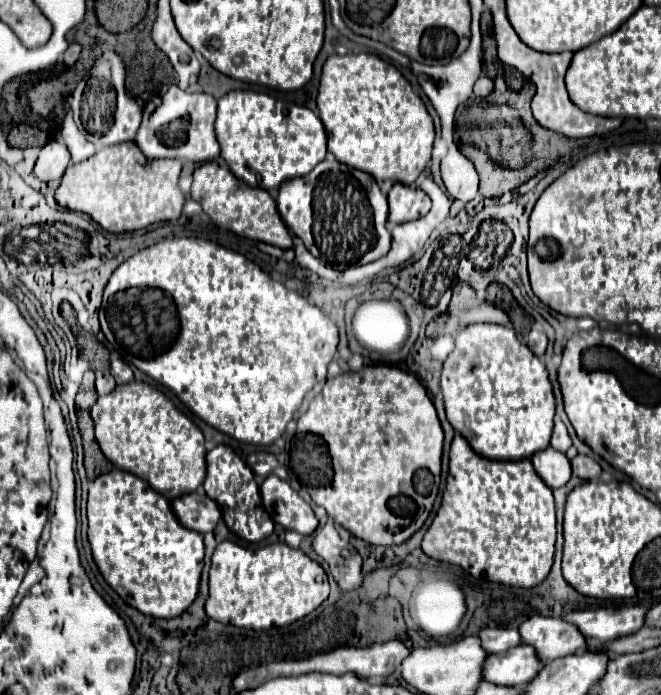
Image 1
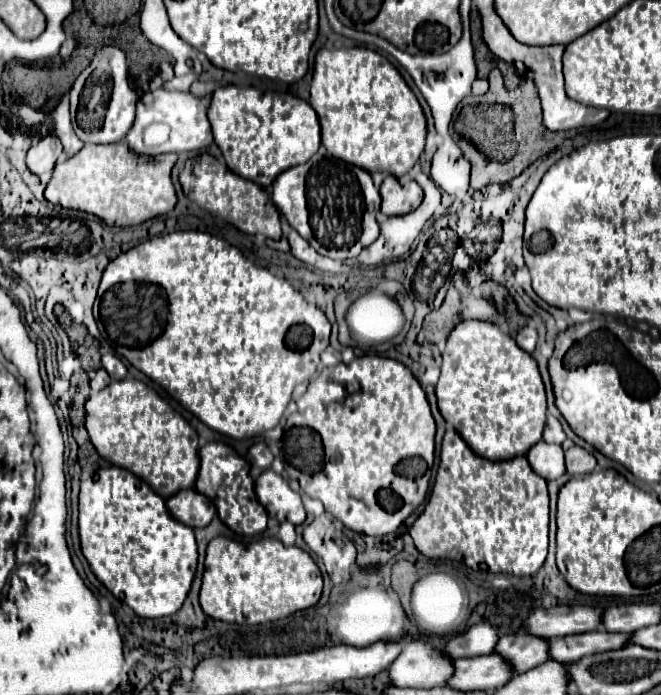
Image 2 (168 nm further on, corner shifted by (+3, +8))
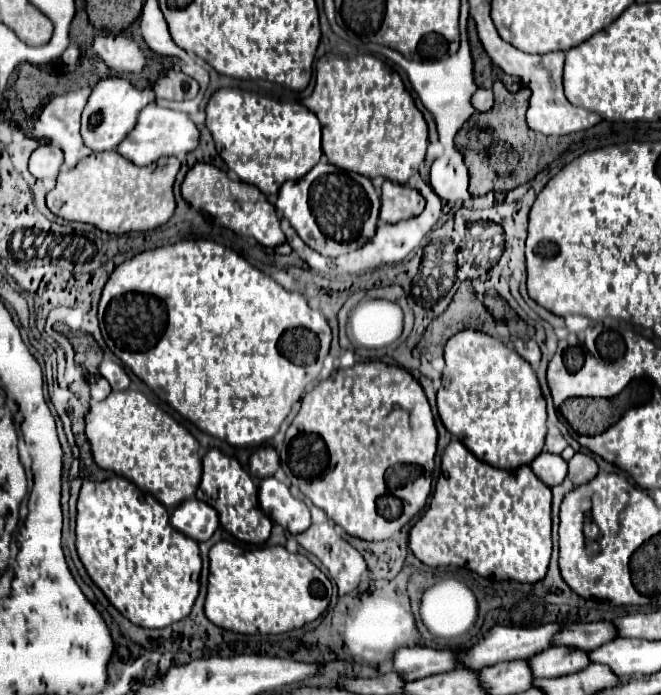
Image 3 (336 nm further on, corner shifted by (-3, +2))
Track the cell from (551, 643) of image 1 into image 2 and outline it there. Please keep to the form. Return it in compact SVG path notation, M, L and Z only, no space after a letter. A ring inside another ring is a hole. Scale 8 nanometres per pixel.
M522 626L518 632L512 630L502 636L498 640L496 652L500 652L502 656L508 656L508 660L516 664L516 672L520 674L548 660L550 640L544 640L542 636L534 636Z

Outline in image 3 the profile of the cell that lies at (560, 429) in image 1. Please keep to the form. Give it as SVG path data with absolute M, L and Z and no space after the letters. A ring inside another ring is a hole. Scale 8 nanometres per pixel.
M548 426L548 434L546 434L546 450L552 454L560 454L566 448L566 440L562 438L560 430L556 426Z

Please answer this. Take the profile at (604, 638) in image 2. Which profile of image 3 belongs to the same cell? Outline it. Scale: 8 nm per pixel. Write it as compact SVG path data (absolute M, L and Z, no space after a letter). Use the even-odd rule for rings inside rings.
M550 646L528 660L534 678L554 678L574 674L578 670L584 670L588 664L590 662L586 662L586 652L566 650L558 646Z

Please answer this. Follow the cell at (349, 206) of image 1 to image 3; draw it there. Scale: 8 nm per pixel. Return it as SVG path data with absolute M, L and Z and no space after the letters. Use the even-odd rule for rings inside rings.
M322 160L318 166L314 166L314 170L310 170L310 174L306 174L306 178L282 184L276 210L292 224L298 236L312 250L322 256L336 258L360 248L374 236L380 196L374 190L370 178L338 170L330 162Z

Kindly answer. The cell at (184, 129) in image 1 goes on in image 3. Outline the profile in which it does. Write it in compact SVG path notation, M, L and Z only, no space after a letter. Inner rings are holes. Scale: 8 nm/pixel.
M154 102L148 104L140 116L138 122L134 126L134 130L122 140L122 144L116 148L116 152L120 156L124 156L126 160L130 160L132 164L138 166L146 166L156 162L162 156L176 156L182 158L188 152L192 152L196 146L200 144L200 132L196 128L196 124L190 120L188 114L184 112L176 112L170 108L160 108Z

